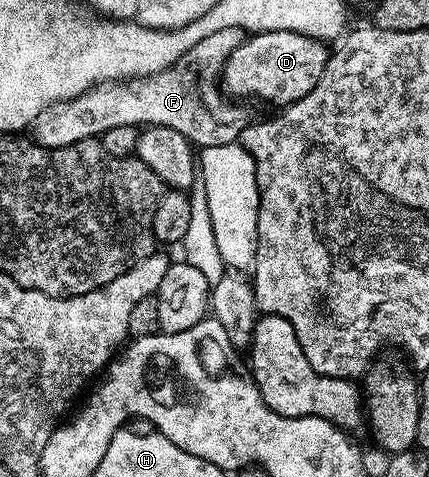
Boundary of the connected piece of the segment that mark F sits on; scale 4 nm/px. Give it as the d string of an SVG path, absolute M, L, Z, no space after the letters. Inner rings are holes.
M227 28L217 30L215 34L209 34L202 38L198 46L186 50L178 62L171 64L166 70L155 72L153 76L137 76L130 80L118 80L111 84L96 84L90 90L78 94L69 100L59 100L57 104L51 104L46 110L42 110L35 121L30 125L31 139L42 145L43 148L61 148L70 146L79 140L91 140L103 138L106 130L114 130L114 126L170 126L178 130L197 149L235 141L239 137L241 125L228 120L224 128L220 125L220 112L216 109L216 88L218 92L218 74L223 73L224 64L234 54L234 50L246 39L246 32L242 28Z

